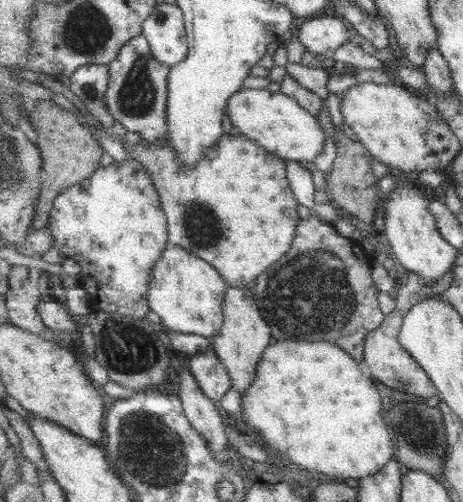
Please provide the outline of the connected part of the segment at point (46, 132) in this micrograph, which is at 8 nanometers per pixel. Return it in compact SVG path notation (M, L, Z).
M38 100L33 108L34 126L38 128L35 143L41 149L44 159L42 191L40 191L40 199L37 202L36 219L32 225L32 229L36 231L49 225L55 203L67 187L90 179L96 171L102 168L100 161L104 157L104 147L92 135L92 131L82 126L75 113L60 107L56 101Z

